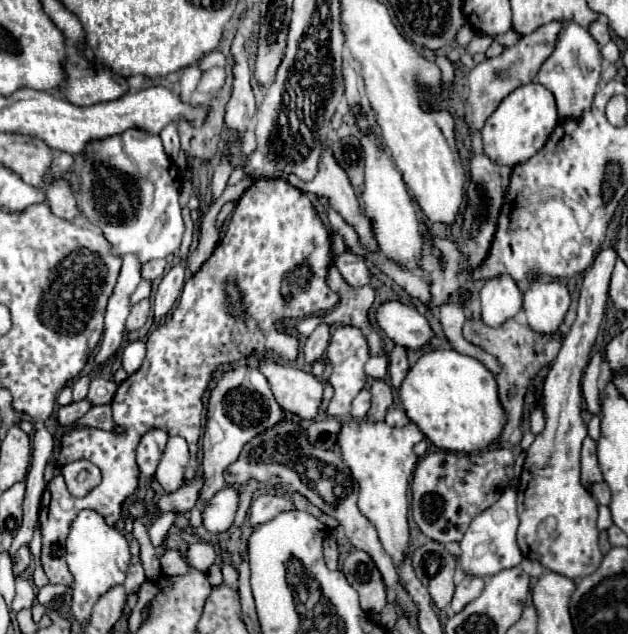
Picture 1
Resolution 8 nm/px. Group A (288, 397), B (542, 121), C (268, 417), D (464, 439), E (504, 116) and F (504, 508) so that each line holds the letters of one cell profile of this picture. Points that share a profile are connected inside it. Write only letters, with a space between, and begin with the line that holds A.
A
B E
C
D
F

